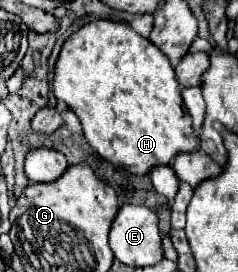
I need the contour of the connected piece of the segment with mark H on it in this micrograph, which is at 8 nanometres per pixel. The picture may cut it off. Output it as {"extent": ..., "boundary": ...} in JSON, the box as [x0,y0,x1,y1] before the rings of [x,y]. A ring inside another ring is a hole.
{"extent":[53,20,197,200],"boundary":[[[93,20],[73,32],[61,46],[55,62],[53,94],[63,100],[81,120],[83,134],[91,148],[107,162],[123,168],[133,168],[131,174],[147,174],[151,170],[151,180],[155,190],[173,200],[177,194],[177,174],[169,166],[169,160],[179,152],[191,152],[197,146],[197,136],[191,128],[191,116],[181,100],[181,90],[175,80],[175,70],[167,56],[155,48],[147,38],[137,34],[125,22],[113,20]]]}

